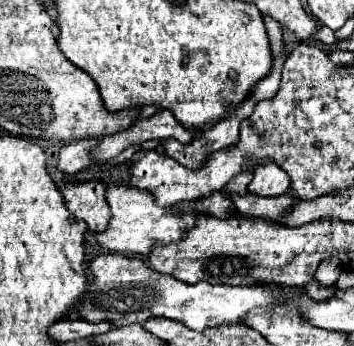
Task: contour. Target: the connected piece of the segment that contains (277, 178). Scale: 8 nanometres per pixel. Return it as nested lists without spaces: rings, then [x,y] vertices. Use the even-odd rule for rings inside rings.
[[[261,162],[255,168],[253,182],[249,184],[249,192],[257,196],[279,196],[289,190],[289,174],[285,174],[283,168],[279,168],[275,162]]]

